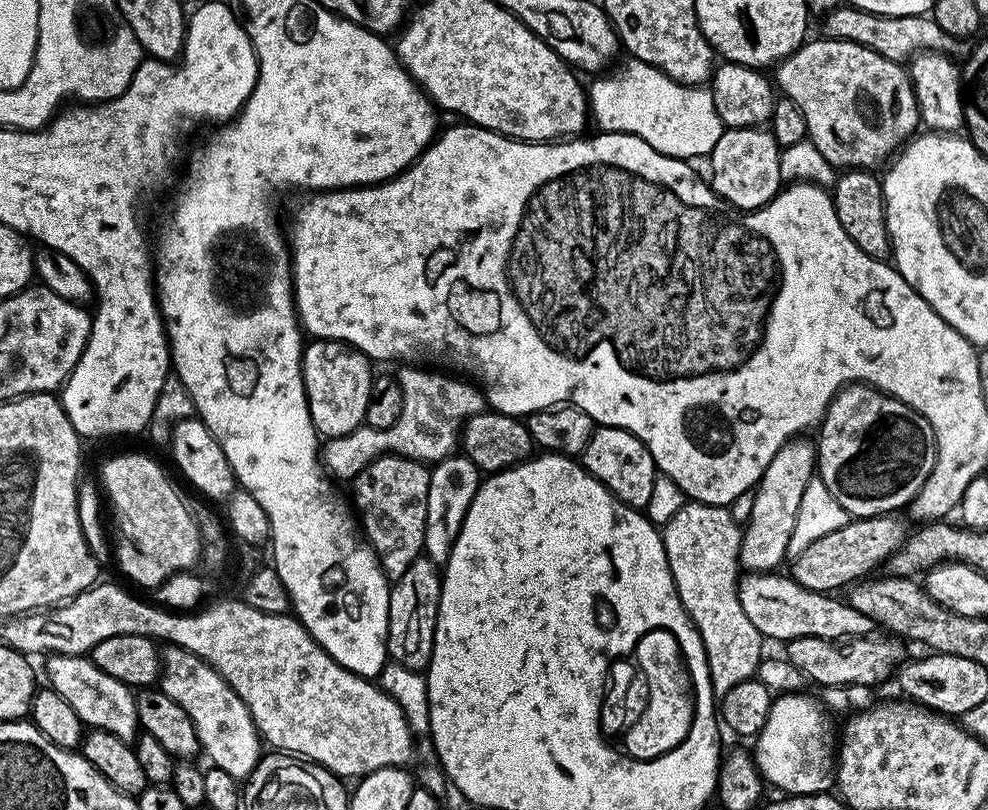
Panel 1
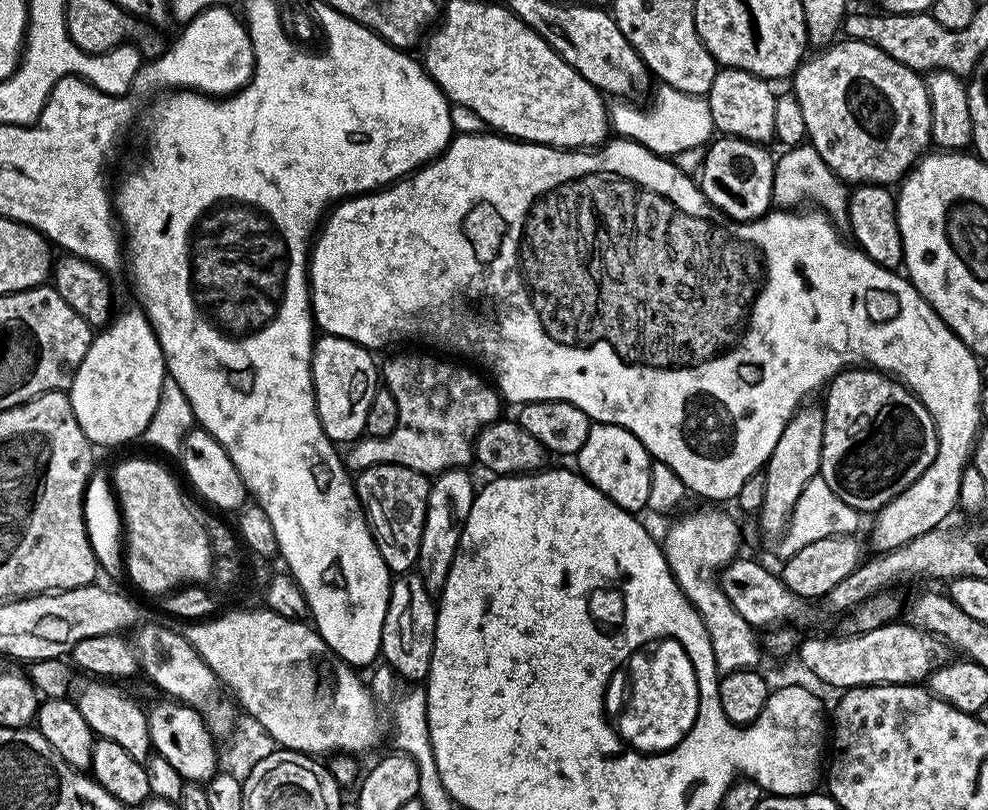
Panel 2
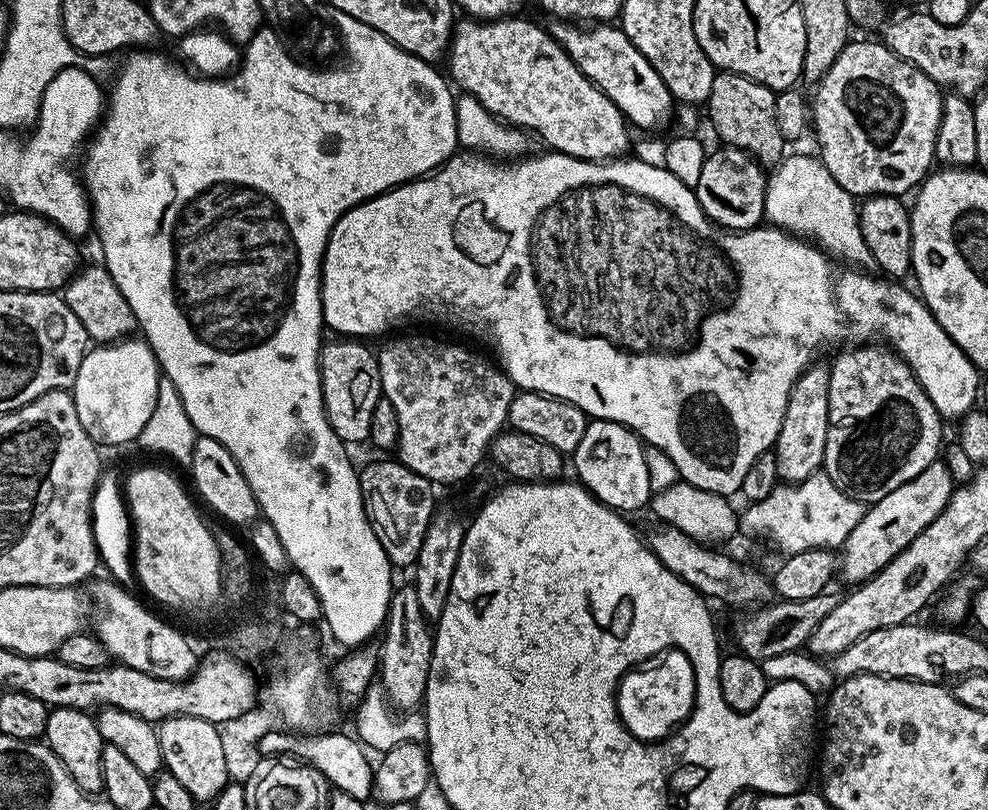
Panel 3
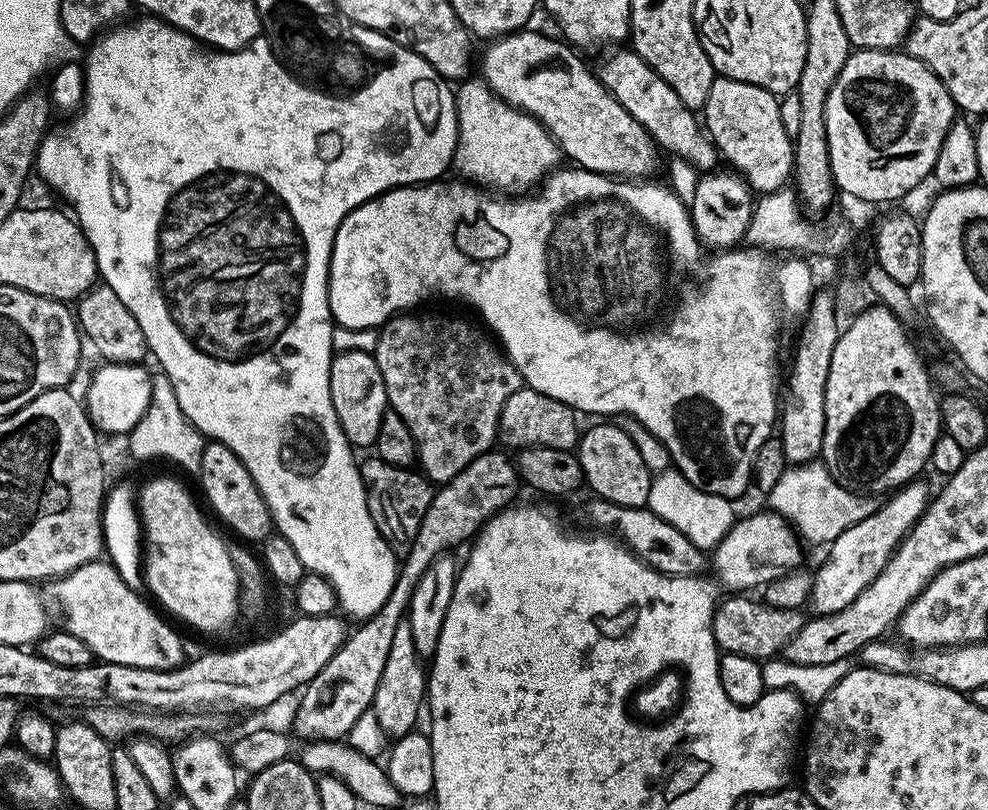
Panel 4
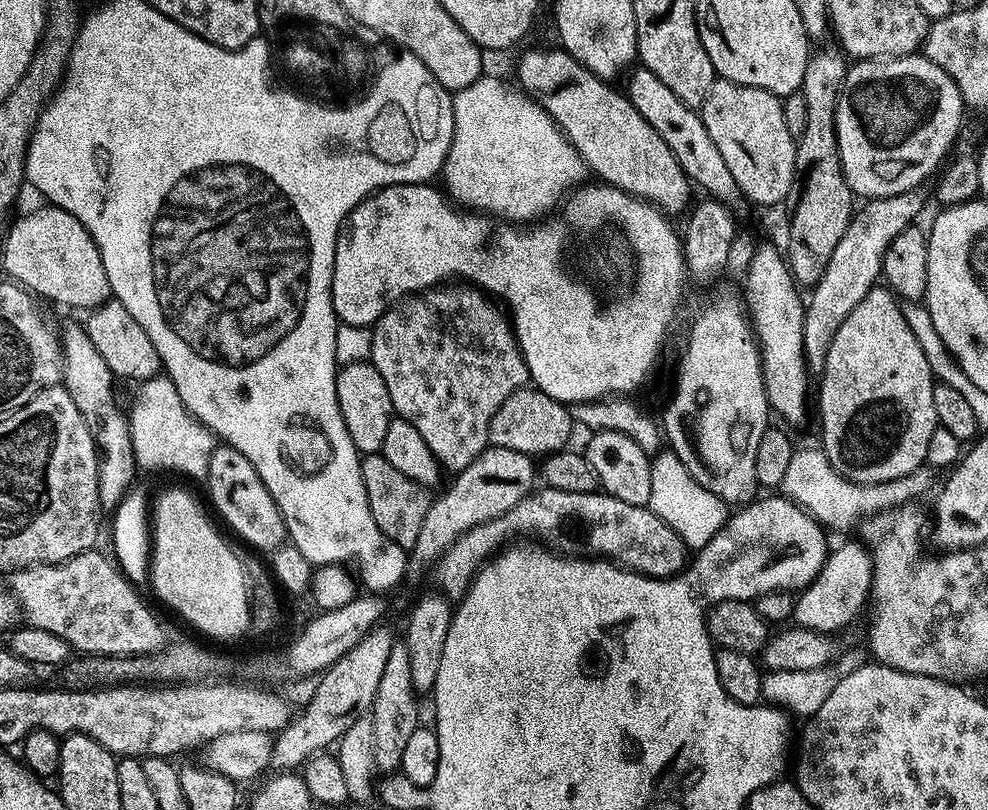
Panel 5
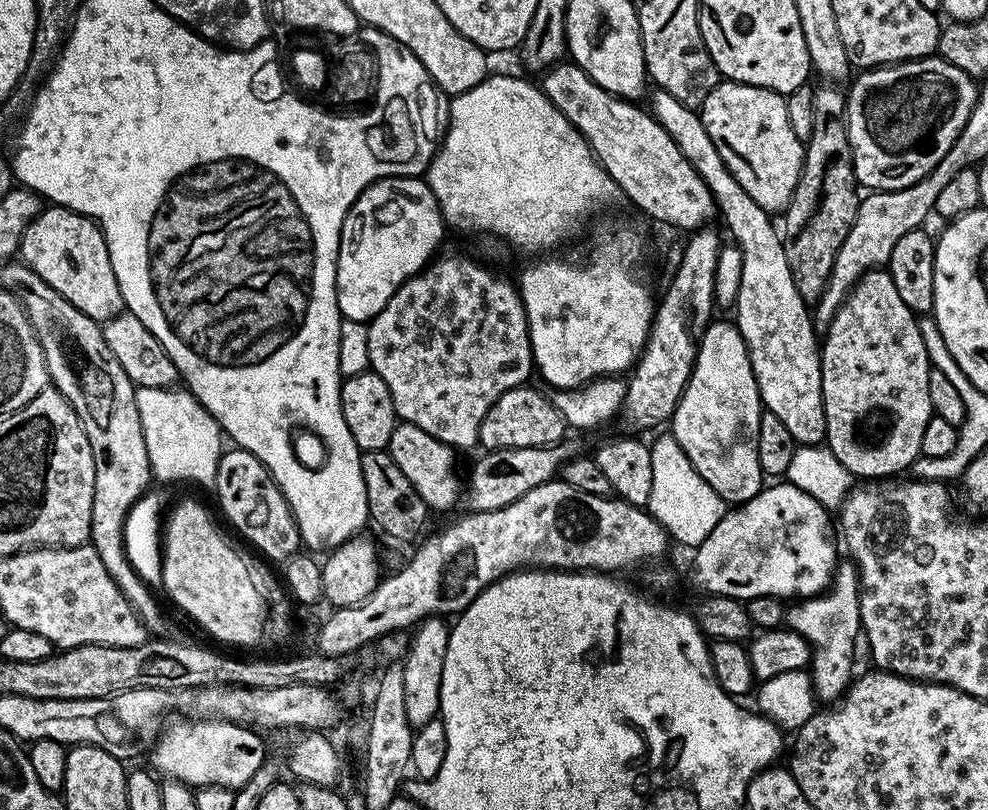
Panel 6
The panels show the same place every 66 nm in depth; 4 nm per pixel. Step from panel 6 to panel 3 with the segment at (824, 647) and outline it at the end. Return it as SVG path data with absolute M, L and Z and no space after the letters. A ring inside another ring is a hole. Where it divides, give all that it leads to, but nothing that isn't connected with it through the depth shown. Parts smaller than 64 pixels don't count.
M937 462L926 466L926 470L918 474L918 478L902 482L898 490L886 494L886 498L878 503L867 505L862 522L854 526L851 537L842 545L842 555L838 560L839 571L842 576L844 572L849 585L863 584L882 571L899 552L906 550L906 546L914 542L914 538L918 538L918 534L922 534L922 530L926 530L926 526L930 526L930 522L938 518L938 514L942 514L953 491L954 481L950 470L943 462Z

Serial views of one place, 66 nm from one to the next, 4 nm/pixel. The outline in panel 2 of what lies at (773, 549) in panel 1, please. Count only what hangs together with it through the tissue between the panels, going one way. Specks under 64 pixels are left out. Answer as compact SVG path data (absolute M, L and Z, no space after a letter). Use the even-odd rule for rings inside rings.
M805 403L797 408L790 422L786 422L786 430L782 430L768 463L762 469L766 478L766 498L762 498L758 519L760 528L766 535L773 538L783 536L788 527L788 519L792 517L792 511L798 502L798 494L806 490L806 482L820 474L823 433L824 410L819 403Z

